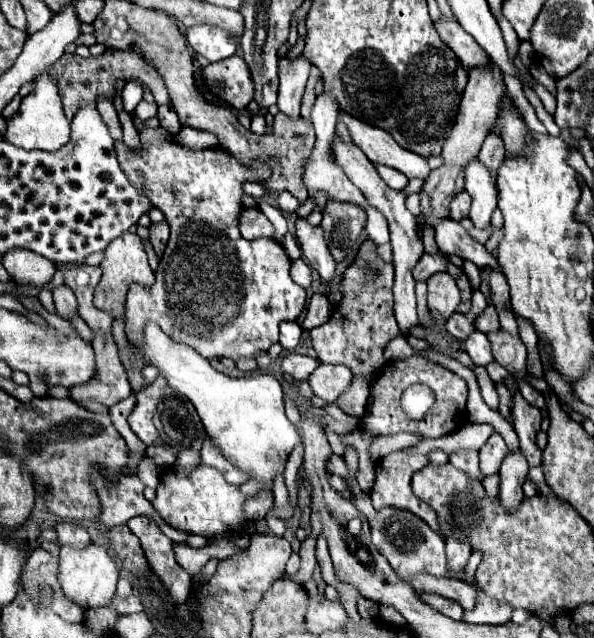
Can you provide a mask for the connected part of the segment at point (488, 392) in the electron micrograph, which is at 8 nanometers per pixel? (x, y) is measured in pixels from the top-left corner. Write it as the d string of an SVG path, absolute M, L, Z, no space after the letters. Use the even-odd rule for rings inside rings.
M471 366L471 370L473 370L475 376L477 376L477 382L479 382L479 388L481 388L481 396L483 396L483 400L487 402L489 408L497 410L497 406L499 406L499 398L497 398L495 384L493 384L493 380L489 378L487 370L481 368L481 366Z

